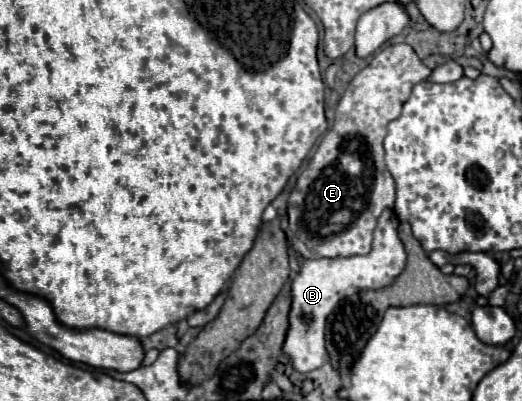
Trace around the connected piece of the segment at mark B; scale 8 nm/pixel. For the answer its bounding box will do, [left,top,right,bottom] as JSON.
[282,210,406,374]

